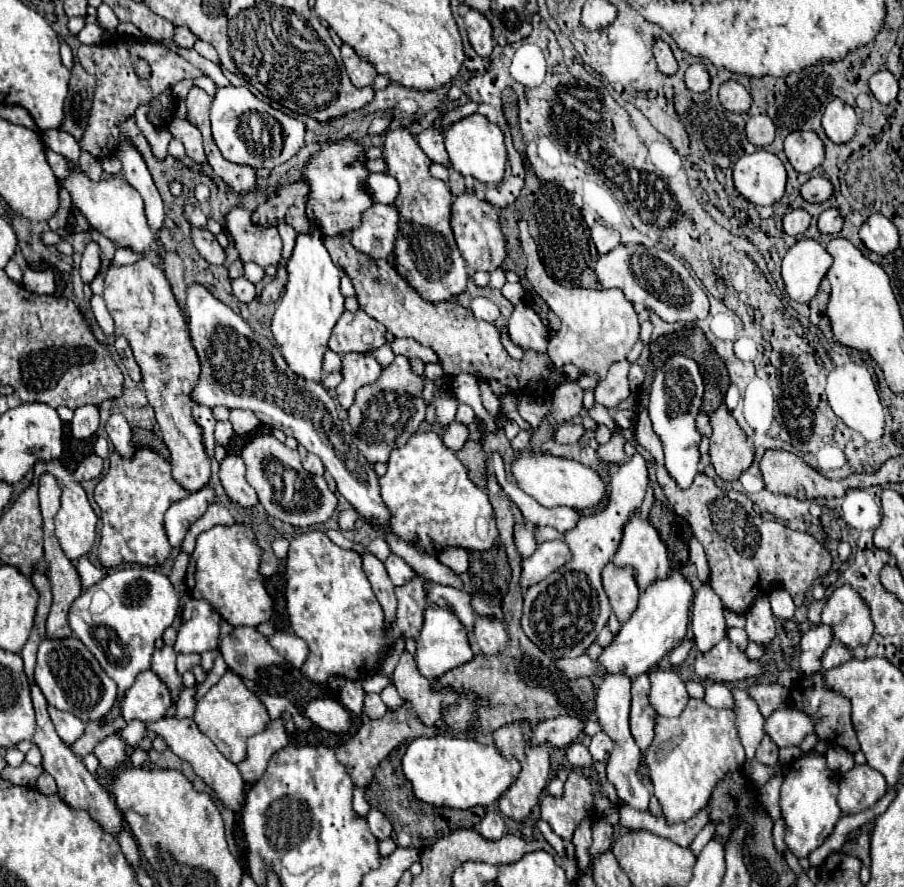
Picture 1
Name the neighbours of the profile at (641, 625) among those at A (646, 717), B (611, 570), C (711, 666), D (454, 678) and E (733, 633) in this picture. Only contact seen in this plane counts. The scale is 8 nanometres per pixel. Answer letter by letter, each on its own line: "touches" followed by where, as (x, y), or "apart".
A: touches (639, 674)
B: touches (634, 610)
C: apart
D: touches (570, 678)
E: apart

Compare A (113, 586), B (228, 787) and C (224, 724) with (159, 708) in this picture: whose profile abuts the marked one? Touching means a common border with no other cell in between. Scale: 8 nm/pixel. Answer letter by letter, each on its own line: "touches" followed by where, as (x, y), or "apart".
A: touches (135, 678)
B: touches (154, 720)
C: apart

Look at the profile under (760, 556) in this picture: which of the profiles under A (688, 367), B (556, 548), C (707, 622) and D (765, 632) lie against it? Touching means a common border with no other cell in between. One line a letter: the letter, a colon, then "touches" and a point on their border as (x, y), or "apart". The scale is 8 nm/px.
A: touches (675, 480)
B: apart
C: touches (717, 596)
D: touches (755, 600)

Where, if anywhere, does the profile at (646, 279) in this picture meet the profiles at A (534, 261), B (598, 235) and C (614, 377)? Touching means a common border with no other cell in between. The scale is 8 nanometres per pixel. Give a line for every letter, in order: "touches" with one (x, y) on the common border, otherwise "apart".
A: touches (621, 290)
B: touches (609, 251)
C: apart

